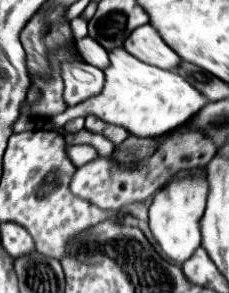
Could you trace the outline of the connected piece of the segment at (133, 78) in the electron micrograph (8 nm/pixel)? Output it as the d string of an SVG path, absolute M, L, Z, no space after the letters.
M123 48L109 50L109 66L103 72L105 86L99 96L91 96L73 108L67 108L63 114L57 114L53 118L55 126L65 126L77 116L97 116L107 124L123 126L131 136L155 138L185 124L203 108L203 104L209 102L203 100L203 96L199 96L199 92L195 92L195 88L187 84L187 80L183 80L177 72L145 64L127 54Z

